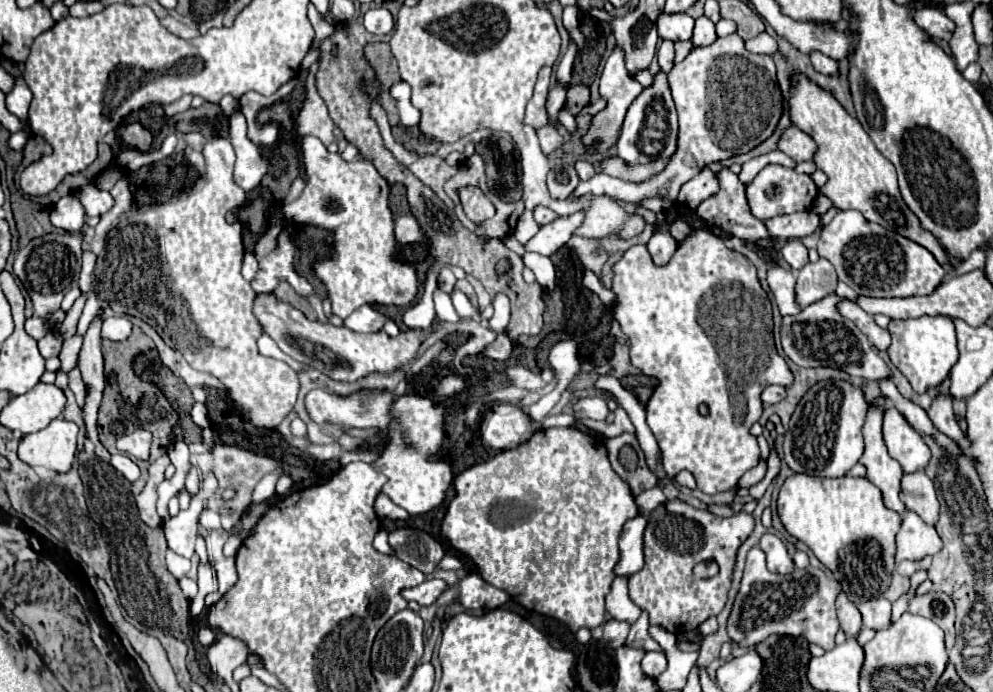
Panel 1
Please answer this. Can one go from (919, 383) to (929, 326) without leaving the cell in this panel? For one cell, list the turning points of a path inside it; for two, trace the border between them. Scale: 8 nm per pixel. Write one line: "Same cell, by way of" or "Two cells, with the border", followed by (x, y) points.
Same cell, by way of (925, 356)

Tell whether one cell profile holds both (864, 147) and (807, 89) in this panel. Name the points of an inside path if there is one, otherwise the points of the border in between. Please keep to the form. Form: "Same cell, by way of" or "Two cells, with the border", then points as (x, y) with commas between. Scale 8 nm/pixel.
Same cell, by way of (852, 146)

